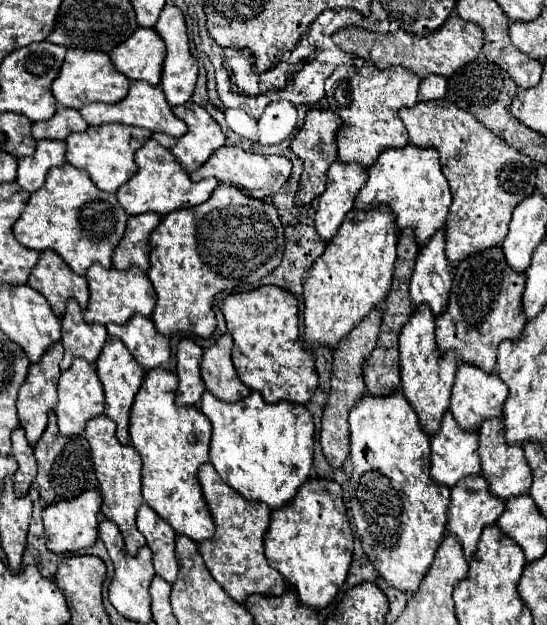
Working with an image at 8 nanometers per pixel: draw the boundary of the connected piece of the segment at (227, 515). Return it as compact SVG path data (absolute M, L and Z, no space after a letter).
M211 463L199 467L197 479L215 523L215 537L199 543L199 553L203 555L213 579L239 603L253 593L281 595L285 591L285 577L277 569L269 567L263 553L263 537L271 521L271 509L265 507L265 503L251 503L235 493L233 487L223 483Z

